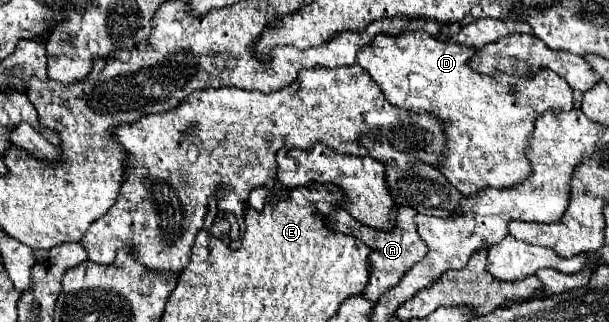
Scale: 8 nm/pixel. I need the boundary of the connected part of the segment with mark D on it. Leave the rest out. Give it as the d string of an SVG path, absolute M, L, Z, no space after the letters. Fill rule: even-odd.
M404 31L402 35L376 35L374 41L356 55L356 63L376 81L390 105L414 113L432 113L444 123L446 151L444 161L440 161L440 173L464 195L478 193L486 187L512 187L530 175L530 161L524 155L524 143L534 131L534 121L550 109L570 111L572 109L572 89L564 79L554 75L554 71L538 71L528 79L520 75L494 75L486 77L474 73L468 65L470 57L476 53L474 47L438 41L426 31Z

